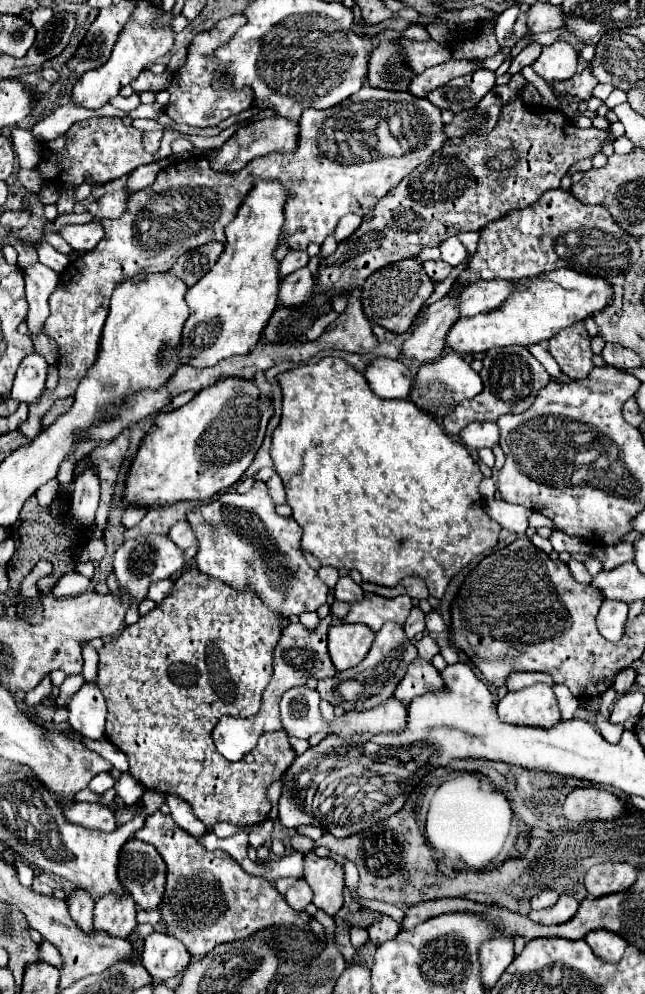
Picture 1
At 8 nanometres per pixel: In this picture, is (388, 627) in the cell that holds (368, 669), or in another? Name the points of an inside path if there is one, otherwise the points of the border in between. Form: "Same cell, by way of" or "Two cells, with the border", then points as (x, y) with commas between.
Same cell, by way of (375, 648)

